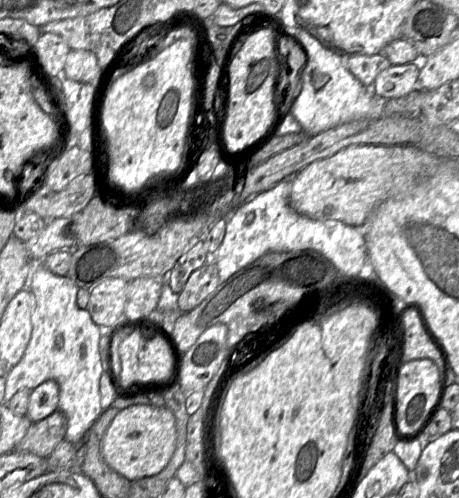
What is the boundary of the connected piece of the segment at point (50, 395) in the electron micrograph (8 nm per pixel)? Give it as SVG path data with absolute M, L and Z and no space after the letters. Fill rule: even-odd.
M47 380L31 391L26 416L32 423L39 422L58 410L58 403L59 386Z

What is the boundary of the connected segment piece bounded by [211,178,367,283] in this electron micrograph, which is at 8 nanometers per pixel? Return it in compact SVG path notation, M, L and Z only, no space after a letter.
M291 178L284 179L271 189L254 195L228 216L223 241L215 254L211 254L218 269L220 283L269 251L314 250L329 259L344 275L359 275L367 260L367 248L363 229L348 225L339 220L318 220L296 212L290 206L290 192Z

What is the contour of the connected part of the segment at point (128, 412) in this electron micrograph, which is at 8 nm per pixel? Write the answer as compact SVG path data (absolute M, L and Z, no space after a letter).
M145 404L121 410L111 421L101 441L101 453L106 464L130 481L161 472L170 461L175 447L176 425L171 410Z

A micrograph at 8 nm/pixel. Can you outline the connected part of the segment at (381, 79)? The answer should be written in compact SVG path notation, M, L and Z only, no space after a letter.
M421 60L391 65L377 75L372 91L385 99L400 98L413 92L418 88L420 63Z

